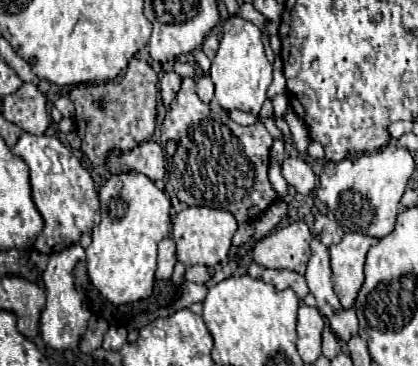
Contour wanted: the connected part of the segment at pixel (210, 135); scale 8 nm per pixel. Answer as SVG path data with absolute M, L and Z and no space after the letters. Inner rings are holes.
M183 78L181 90L171 102L169 114L161 126L161 140L159 144L165 148L169 156L169 184L173 186L177 198L189 206L209 206L231 212L239 224L257 220L269 204L275 202L277 194L269 184L267 166L269 166L269 150L273 138L265 130L261 122L253 126L237 126L227 118L227 114L215 114L195 92L197 82L193 78Z

